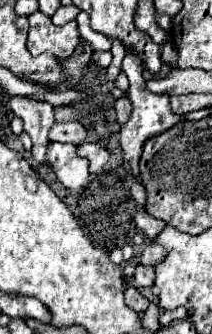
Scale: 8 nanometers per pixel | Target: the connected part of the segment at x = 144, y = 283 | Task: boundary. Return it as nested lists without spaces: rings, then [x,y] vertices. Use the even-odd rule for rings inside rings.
[[[138,265],[134,277],[132,277],[132,285],[134,287],[152,287],[154,285],[154,267],[144,267],[144,265]]]

